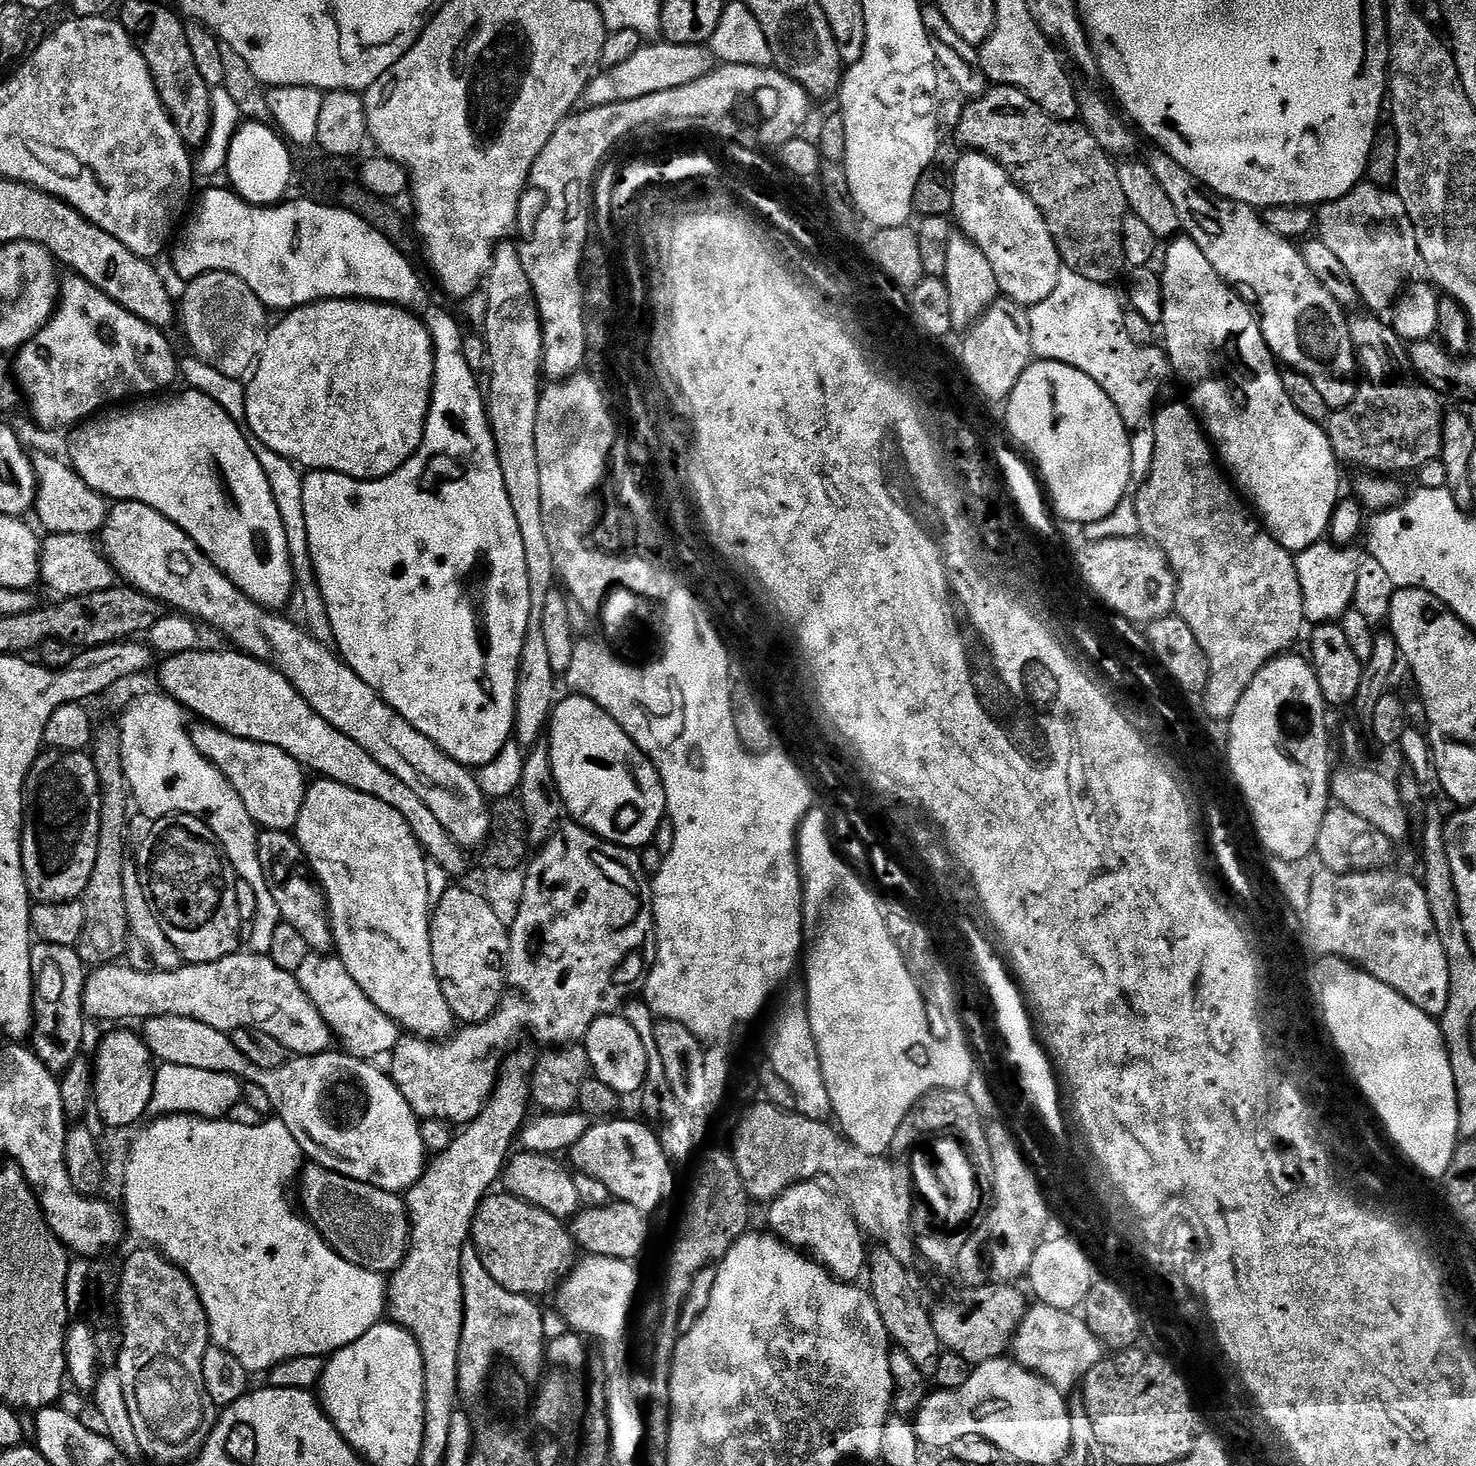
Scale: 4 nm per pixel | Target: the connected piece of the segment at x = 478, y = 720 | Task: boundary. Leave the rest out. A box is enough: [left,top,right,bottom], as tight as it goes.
[298,453,508,766]

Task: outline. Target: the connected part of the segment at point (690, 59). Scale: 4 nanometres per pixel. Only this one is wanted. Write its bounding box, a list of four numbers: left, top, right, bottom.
[588,42,714,105]

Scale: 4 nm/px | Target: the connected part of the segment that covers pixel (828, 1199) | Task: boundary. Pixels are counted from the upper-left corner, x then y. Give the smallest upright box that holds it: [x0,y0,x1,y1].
[768,1181,866,1282]

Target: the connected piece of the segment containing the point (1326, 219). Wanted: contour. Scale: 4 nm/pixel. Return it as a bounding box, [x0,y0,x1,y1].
[1316,182,1406,314]

